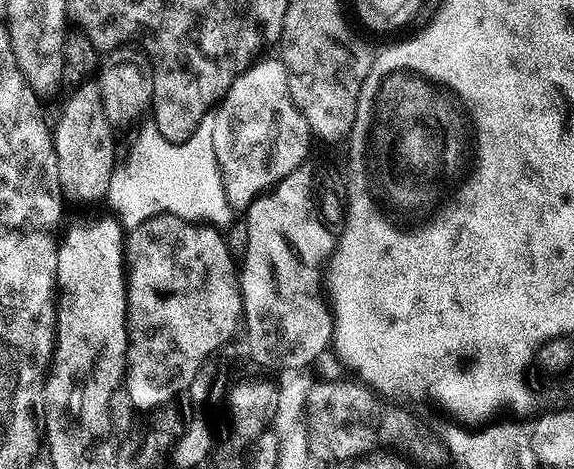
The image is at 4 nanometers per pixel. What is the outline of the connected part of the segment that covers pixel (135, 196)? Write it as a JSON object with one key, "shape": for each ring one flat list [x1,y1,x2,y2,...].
{"shape":[[146,121,138,131,138,140,134,143,134,152,131,153,126,168,122,168,122,165,115,166,110,175,104,199,106,203,110,202,111,209,115,211,111,212,126,229,136,228,158,215,174,215,177,219,191,221,218,221,214,219,224,218,226,211,228,212,228,204,216,153,212,149,212,126,200,125,183,143,169,143,158,132,153,121]]}

